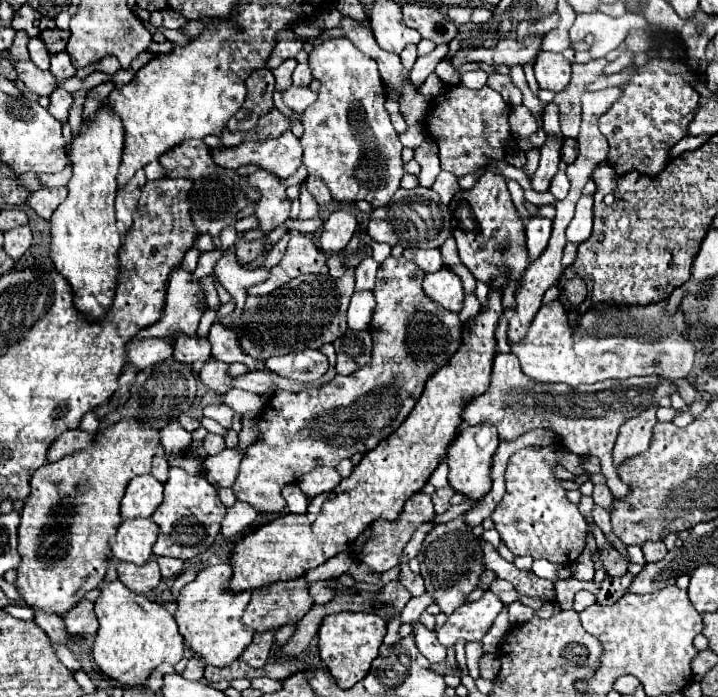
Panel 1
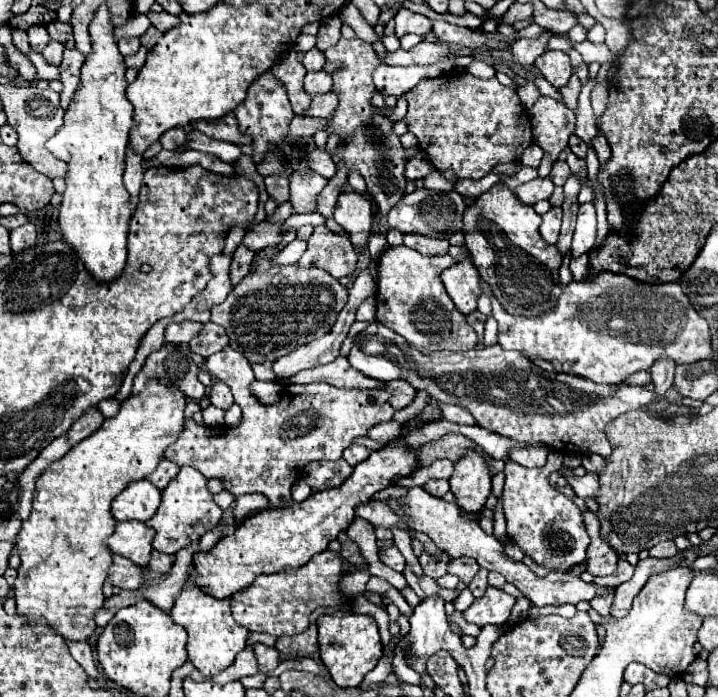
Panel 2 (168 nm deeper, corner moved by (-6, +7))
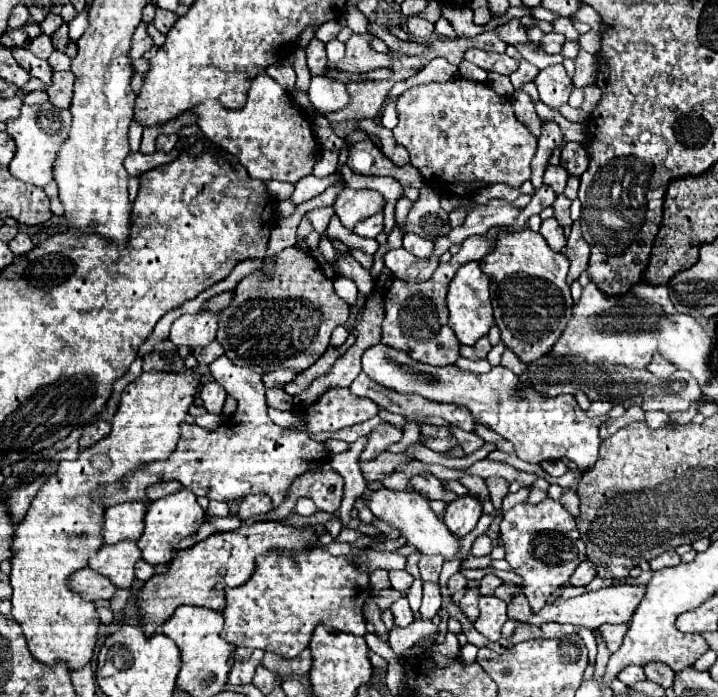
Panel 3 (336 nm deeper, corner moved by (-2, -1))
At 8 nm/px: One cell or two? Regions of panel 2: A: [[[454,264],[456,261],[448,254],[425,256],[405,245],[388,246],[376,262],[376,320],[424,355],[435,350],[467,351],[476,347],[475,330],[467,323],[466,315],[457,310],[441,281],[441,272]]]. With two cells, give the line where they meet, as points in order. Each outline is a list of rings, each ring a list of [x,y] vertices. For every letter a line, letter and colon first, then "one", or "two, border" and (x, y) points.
A: one

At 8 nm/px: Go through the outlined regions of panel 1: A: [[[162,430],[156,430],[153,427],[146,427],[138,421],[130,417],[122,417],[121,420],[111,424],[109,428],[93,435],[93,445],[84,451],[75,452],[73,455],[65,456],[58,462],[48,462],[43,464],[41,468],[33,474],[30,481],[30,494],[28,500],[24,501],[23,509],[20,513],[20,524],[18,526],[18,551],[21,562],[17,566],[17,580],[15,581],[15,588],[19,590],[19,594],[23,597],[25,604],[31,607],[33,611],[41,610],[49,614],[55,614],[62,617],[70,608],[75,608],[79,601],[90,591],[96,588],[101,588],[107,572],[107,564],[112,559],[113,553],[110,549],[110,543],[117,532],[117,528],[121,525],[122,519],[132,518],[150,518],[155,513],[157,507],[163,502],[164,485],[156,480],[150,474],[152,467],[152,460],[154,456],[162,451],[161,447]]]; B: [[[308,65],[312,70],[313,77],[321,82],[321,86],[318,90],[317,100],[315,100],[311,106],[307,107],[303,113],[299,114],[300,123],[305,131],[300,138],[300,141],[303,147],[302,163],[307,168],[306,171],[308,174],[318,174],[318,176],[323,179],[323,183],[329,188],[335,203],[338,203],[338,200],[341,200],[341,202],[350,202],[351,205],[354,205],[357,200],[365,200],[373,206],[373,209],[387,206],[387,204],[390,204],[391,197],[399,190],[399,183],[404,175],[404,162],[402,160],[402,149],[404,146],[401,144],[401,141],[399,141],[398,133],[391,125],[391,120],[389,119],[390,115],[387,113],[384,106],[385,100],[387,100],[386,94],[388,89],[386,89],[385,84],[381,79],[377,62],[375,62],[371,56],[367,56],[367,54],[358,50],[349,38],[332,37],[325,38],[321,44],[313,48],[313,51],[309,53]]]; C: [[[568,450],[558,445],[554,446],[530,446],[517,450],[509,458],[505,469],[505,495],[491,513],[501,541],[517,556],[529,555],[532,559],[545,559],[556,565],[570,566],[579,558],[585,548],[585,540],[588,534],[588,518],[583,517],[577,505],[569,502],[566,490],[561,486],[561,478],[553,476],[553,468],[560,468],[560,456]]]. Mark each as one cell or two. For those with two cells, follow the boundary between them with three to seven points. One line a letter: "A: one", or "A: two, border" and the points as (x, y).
A: two, border (149, 473), (136, 475), (126, 486), (119, 504), (121, 519)
B: one
C: one

